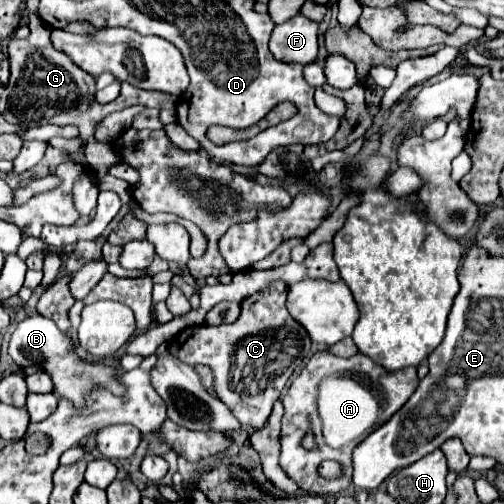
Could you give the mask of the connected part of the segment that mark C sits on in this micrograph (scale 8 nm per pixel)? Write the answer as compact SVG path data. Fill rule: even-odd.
M275 281L275 283L259 289L255 295L247 297L241 303L241 315L235 323L219 325L219 327L203 325L203 323L193 325L193 327L183 329L169 343L169 353L175 355L179 361L183 361L187 365L203 364L213 367L219 399L231 409L231 413L239 419L241 425L249 425L253 429L261 429L267 423L273 403L281 395L287 379L291 377L295 367L301 363L303 355L307 355L311 349L309 333L305 331L305 327L301 323L297 323L289 315L287 307L285 307L285 299L287 299L287 283Z

